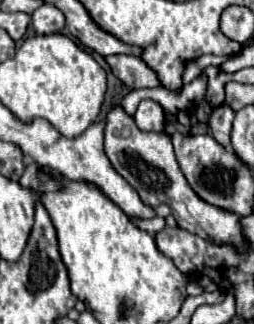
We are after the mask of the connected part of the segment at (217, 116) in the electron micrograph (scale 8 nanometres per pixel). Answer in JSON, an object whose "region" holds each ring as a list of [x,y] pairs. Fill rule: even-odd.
{"region":[[[219,105],[215,107],[211,113],[209,113],[209,129],[211,129],[211,135],[217,139],[217,143],[229,147],[231,139],[231,123],[233,123],[233,109],[229,105]]]}

